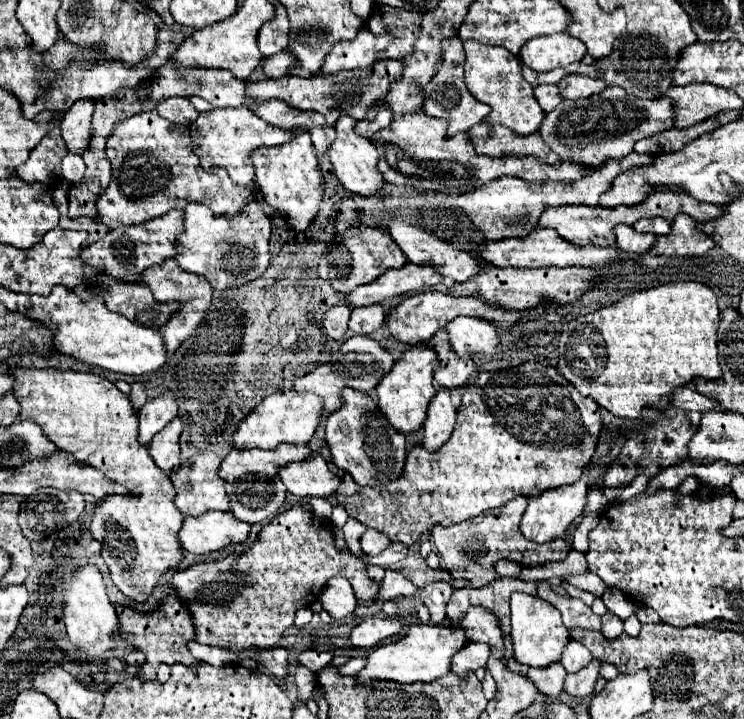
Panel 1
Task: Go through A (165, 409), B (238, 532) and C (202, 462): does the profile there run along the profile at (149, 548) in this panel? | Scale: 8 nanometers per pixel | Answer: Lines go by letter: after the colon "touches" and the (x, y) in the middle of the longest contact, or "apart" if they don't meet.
A: touches (138, 431)
B: touches (177, 535)
C: touches (175, 495)

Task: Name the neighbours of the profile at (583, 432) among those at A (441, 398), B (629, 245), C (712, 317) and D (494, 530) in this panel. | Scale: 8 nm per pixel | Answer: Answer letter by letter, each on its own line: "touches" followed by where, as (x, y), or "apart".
A: touches (446, 440)
B: apart
C: touches (576, 386)
D: touches (479, 514)

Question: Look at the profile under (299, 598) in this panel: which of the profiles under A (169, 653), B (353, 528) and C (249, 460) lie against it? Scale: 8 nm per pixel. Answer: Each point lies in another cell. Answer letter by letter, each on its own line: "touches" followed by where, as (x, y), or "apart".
A: touches (188, 613)
B: touches (354, 554)
C: touches (273, 517)

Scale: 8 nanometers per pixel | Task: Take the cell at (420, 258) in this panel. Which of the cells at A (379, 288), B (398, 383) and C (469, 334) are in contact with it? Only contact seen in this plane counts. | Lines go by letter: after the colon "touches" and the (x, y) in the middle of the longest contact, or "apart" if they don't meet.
A: touches (429, 266)
B: apart
C: apart

